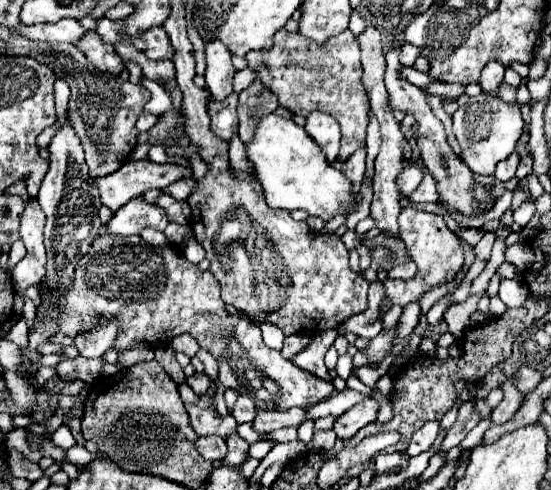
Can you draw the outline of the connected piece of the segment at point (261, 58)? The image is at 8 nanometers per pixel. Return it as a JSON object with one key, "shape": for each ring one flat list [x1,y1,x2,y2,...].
{"shape":[[345,29,333,35,333,39,327,39,323,45,289,31,277,31,273,39,275,45,271,49,249,51,245,57,249,69,253,69,257,79,277,95,279,105,289,109,293,115,305,117,315,109,331,115,341,127,341,149,337,159,345,161,357,147,365,143,365,129,369,123,367,93,361,83,363,67,355,35]]}

